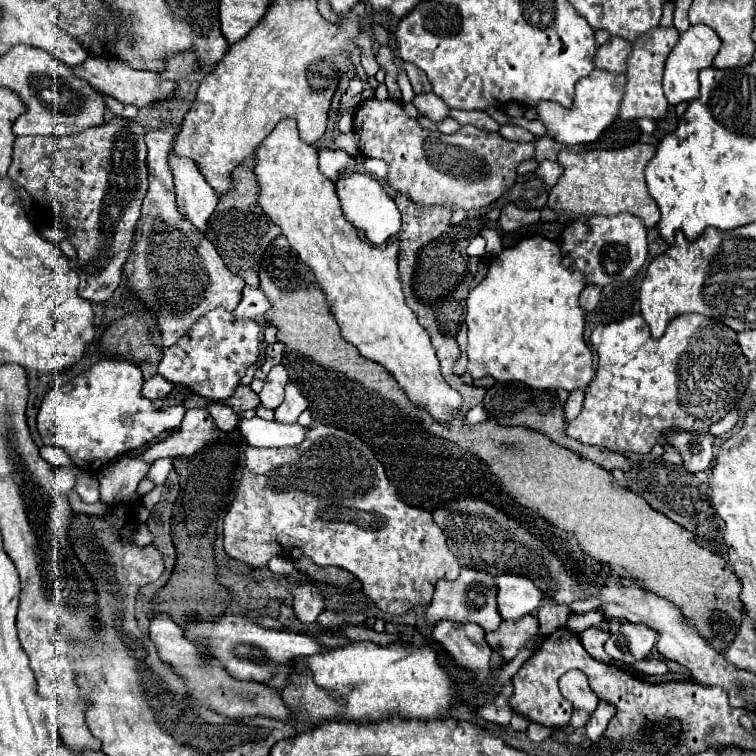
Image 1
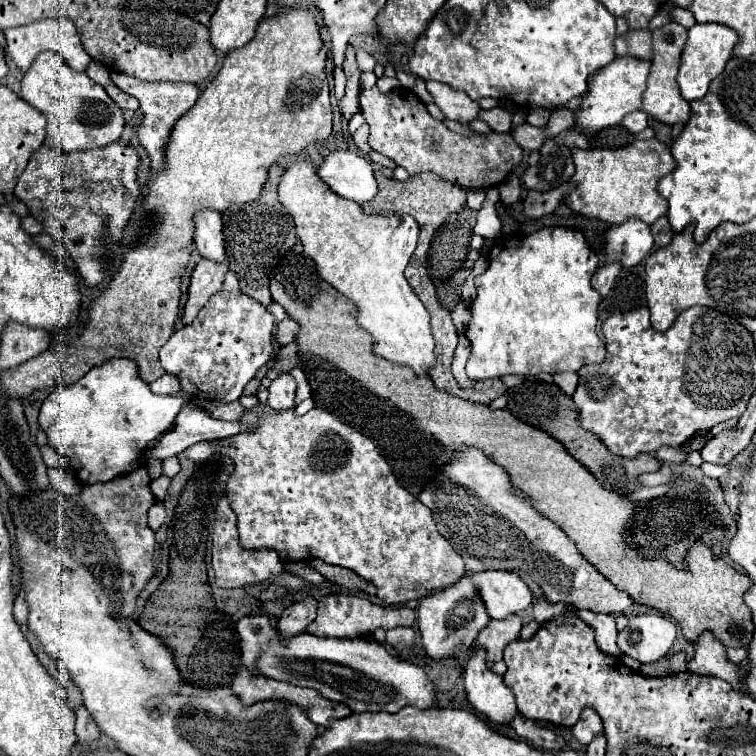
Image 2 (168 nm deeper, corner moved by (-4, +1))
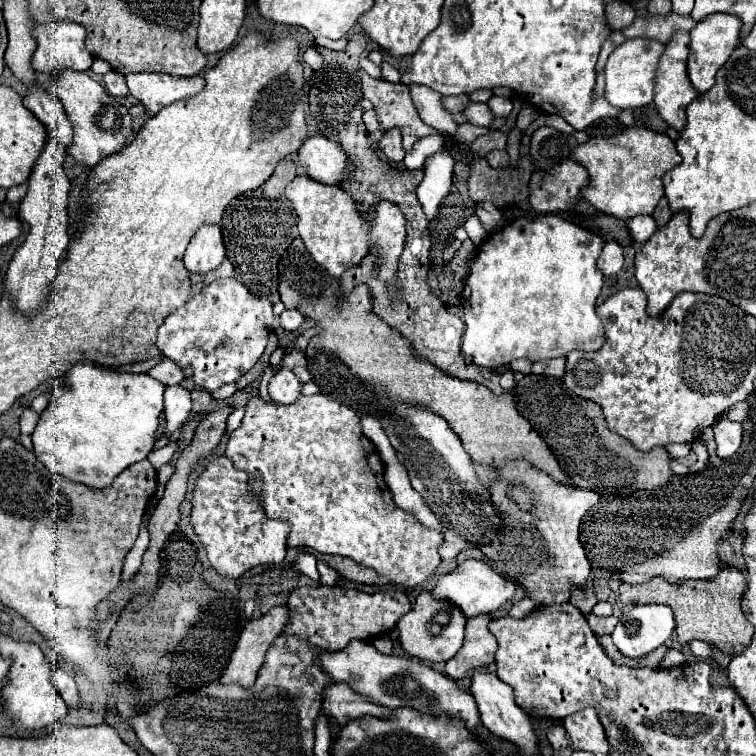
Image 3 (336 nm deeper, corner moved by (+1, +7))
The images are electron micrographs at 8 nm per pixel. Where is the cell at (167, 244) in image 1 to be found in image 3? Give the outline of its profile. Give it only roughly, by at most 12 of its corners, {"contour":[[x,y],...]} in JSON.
{"contour":[[129,73],[129,93],[149,117],[197,95],[201,75]]}

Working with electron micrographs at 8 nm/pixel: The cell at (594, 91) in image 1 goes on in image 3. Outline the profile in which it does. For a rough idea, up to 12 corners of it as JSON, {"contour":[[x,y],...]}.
{"contour":[[629,39],[605,65],[603,97],[617,109],[653,101],[663,43]]}

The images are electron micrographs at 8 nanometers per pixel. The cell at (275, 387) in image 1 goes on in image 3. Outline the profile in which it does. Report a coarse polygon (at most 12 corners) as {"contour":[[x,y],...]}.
{"contour":[[283,367],[269,381],[269,397],[279,405],[295,403],[301,383]]}

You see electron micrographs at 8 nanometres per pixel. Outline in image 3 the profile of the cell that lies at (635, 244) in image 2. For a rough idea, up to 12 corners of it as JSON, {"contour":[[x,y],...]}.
{"contour":[[651,215],[627,221],[633,241],[647,241],[657,231]]}

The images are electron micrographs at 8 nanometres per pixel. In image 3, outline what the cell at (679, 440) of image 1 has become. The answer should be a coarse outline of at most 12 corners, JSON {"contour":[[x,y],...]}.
{"contour":[[741,423],[713,425],[717,455],[731,457],[743,437]]}

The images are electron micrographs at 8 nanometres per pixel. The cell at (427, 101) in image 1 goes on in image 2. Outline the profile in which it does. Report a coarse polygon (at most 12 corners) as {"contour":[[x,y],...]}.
{"contour":[[428,81],[434,103],[448,119],[470,123],[480,105],[460,91]]}

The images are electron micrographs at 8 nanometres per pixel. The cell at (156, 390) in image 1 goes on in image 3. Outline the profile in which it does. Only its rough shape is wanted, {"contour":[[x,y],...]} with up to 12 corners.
{"contour":[[161,359],[149,375],[163,385],[179,385],[183,371]]}

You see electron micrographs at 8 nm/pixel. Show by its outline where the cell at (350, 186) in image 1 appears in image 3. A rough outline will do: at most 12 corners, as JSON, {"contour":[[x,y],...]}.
{"contour":[[307,137],[299,163],[311,179],[339,185],[355,171],[343,145]]}

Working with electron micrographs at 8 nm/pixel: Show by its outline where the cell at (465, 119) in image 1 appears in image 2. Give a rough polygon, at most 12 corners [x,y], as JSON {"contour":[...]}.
{"contour":[[502,107],[480,111],[496,133],[508,133],[512,115]]}

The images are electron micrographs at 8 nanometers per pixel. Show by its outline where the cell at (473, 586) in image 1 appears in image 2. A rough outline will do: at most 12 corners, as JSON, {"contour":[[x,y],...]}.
{"contour":[[468,577],[418,605],[422,649],[456,657],[488,625]]}

